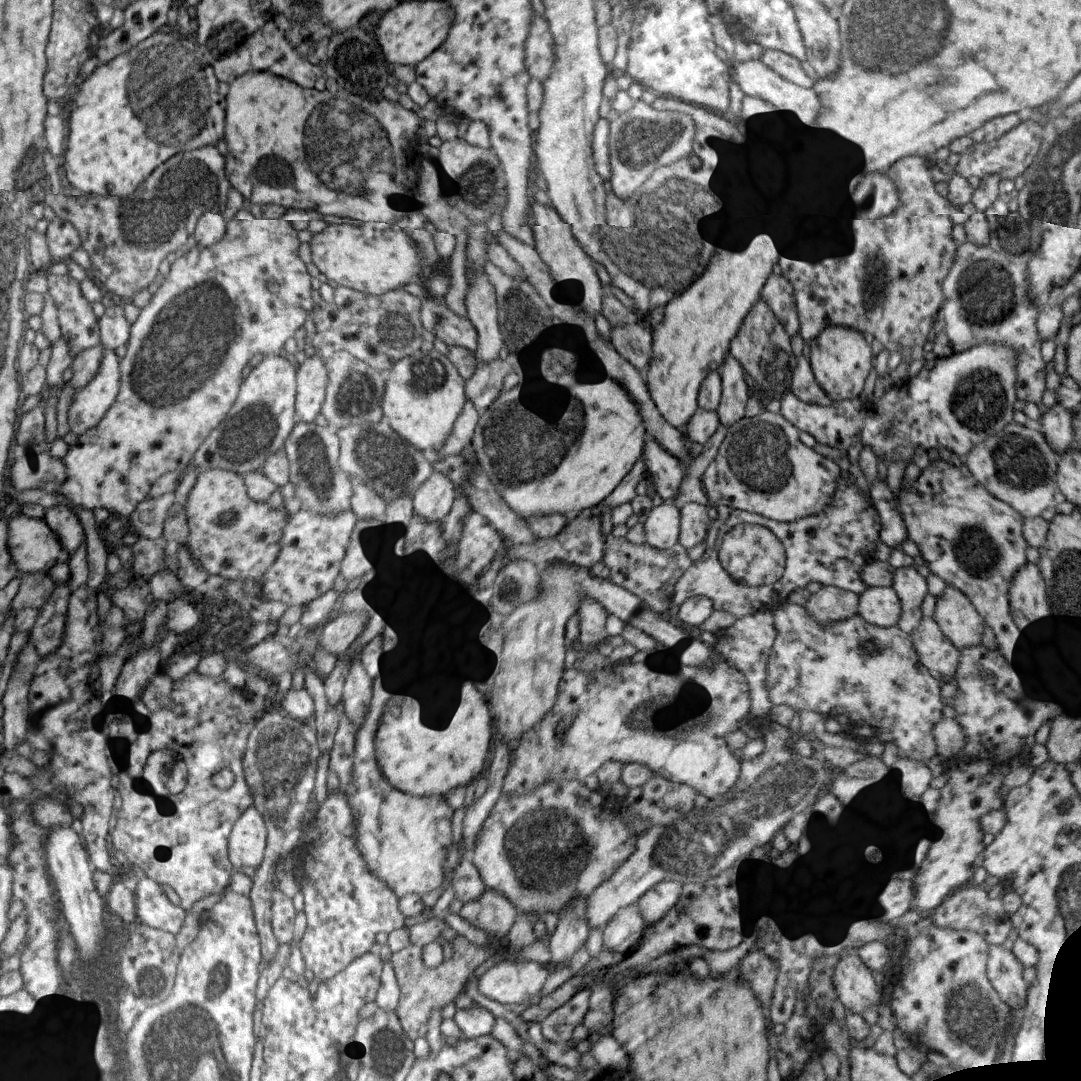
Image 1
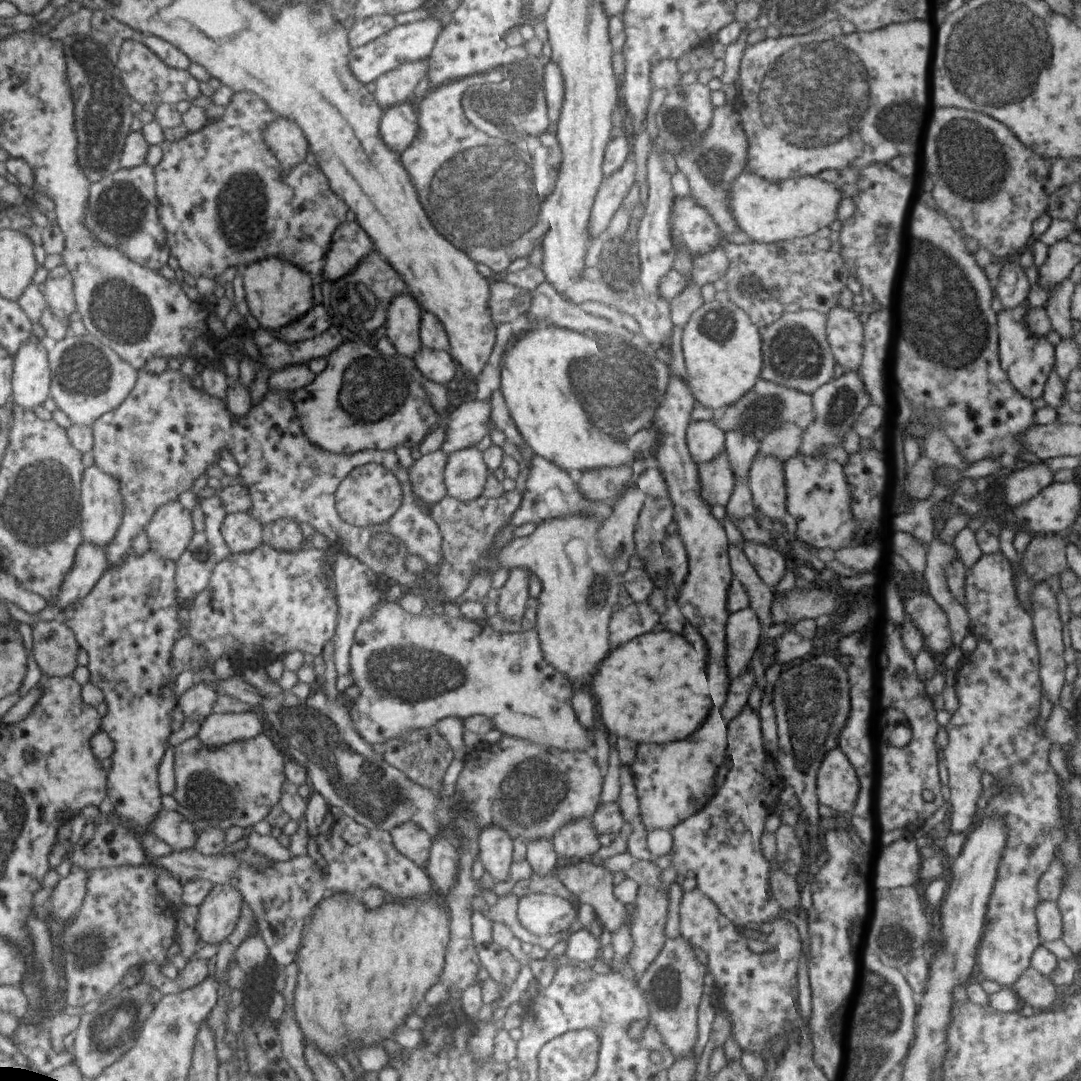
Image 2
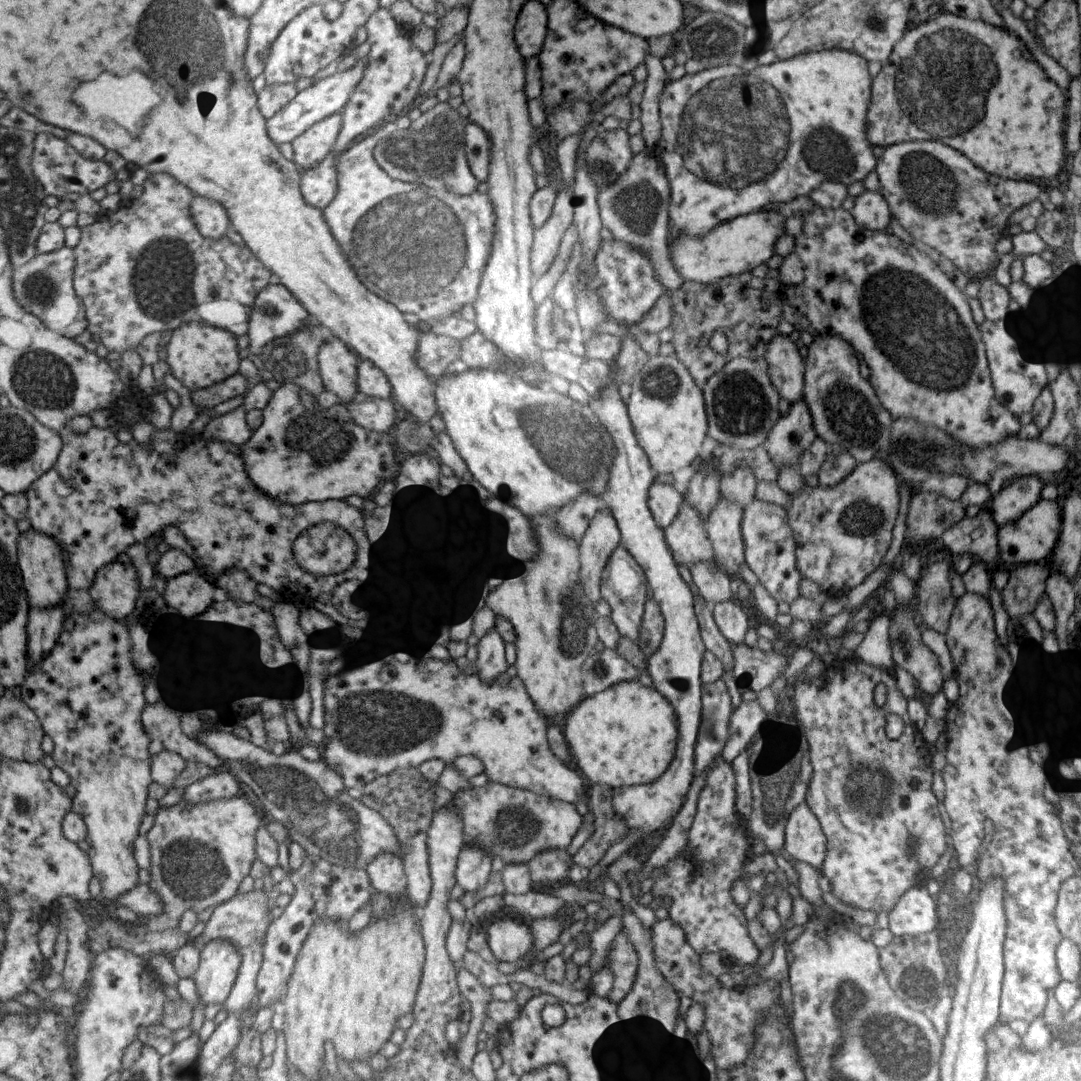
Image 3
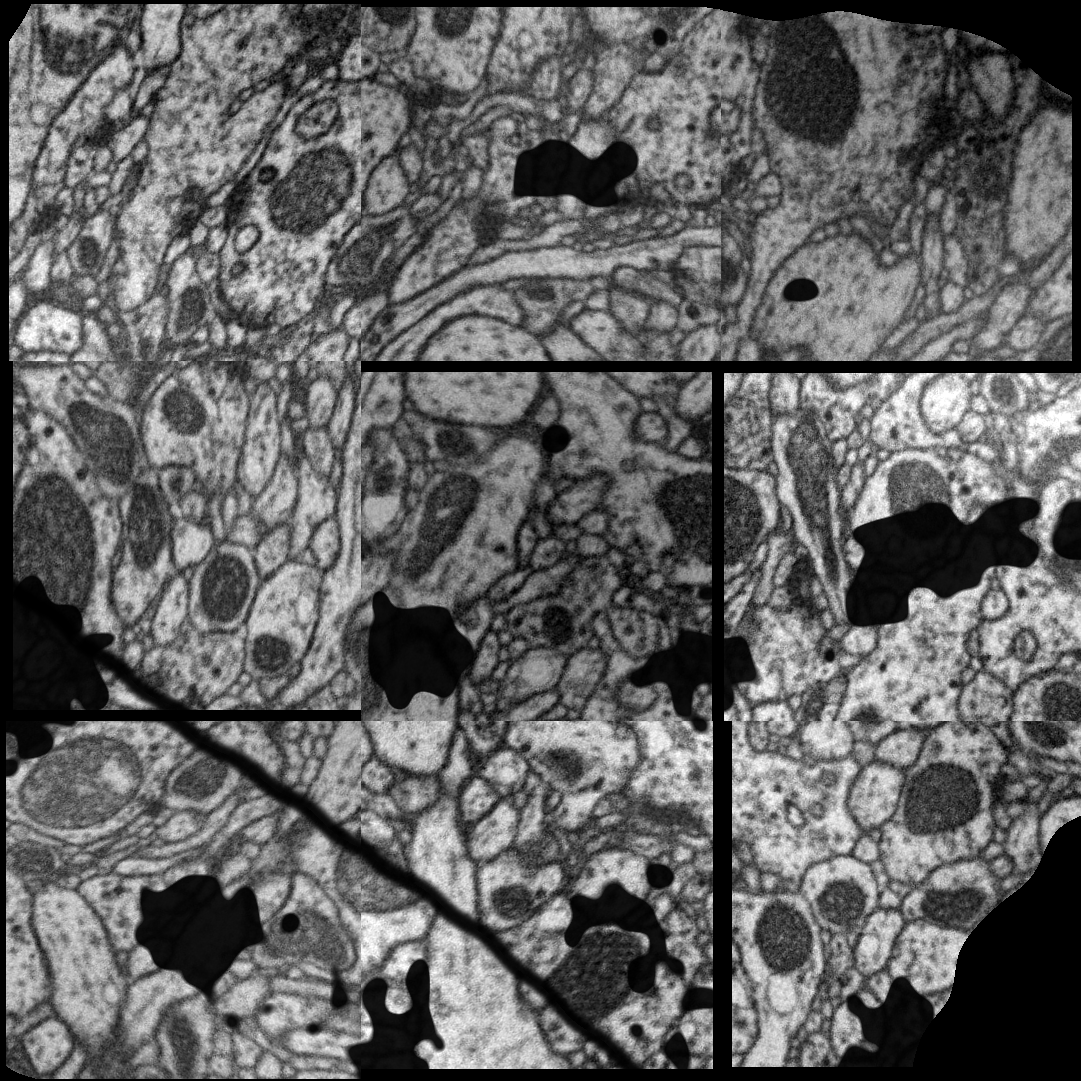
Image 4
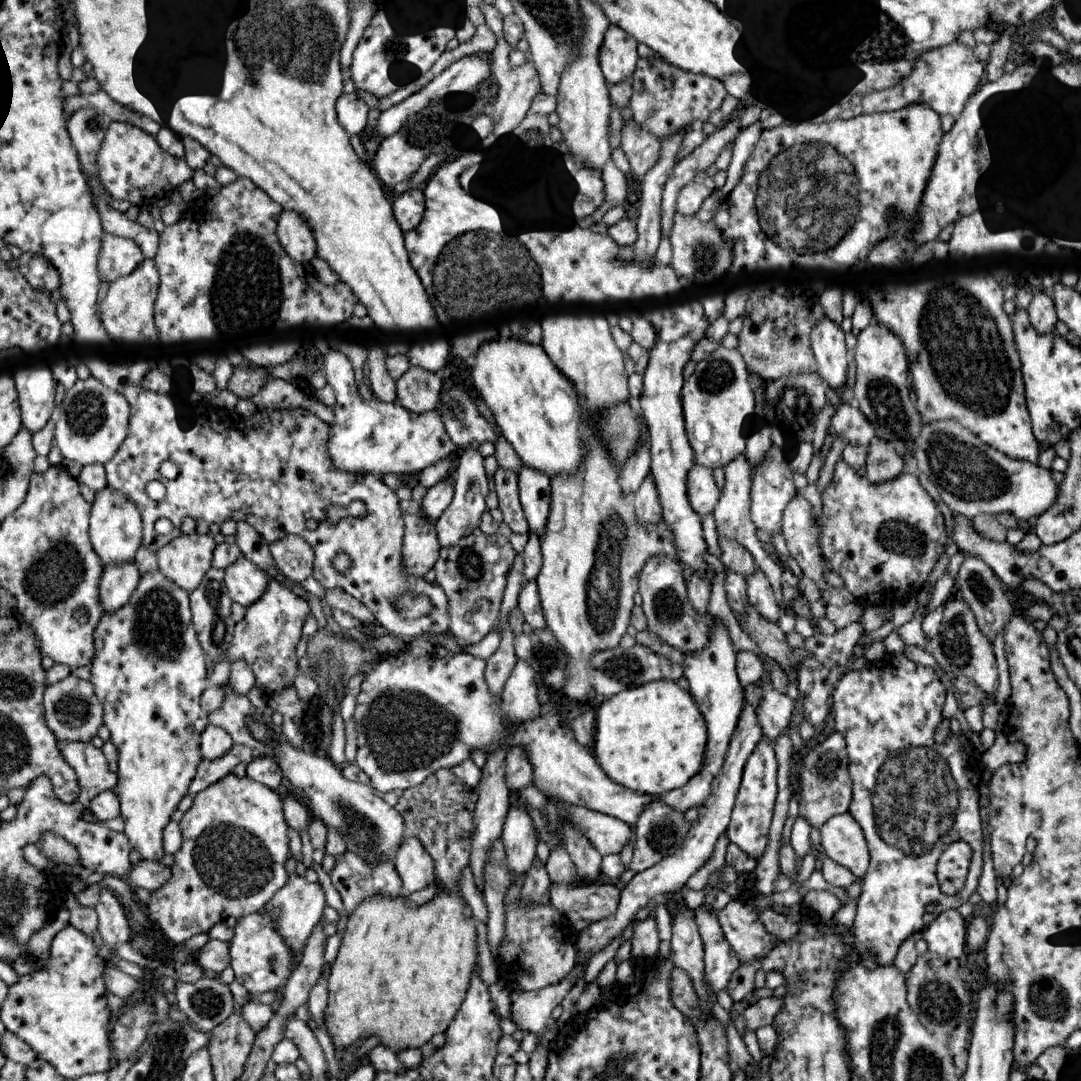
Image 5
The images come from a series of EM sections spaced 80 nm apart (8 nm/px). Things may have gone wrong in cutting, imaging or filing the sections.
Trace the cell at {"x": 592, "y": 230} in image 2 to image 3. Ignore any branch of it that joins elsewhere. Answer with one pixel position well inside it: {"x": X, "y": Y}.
{"x": 546, "y": 240}

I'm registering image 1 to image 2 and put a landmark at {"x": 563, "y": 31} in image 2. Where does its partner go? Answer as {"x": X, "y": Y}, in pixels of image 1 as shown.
{"x": 586, "y": 81}

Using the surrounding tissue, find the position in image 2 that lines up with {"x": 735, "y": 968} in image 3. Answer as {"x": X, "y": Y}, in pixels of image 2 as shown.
{"x": 763, "y": 938}

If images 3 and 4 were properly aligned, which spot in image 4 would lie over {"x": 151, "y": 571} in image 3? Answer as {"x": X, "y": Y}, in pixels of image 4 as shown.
{"x": 795, "y": 729}

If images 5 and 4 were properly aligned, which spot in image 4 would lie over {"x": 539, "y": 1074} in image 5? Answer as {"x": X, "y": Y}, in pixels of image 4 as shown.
{"x": 741, "y": 174}

